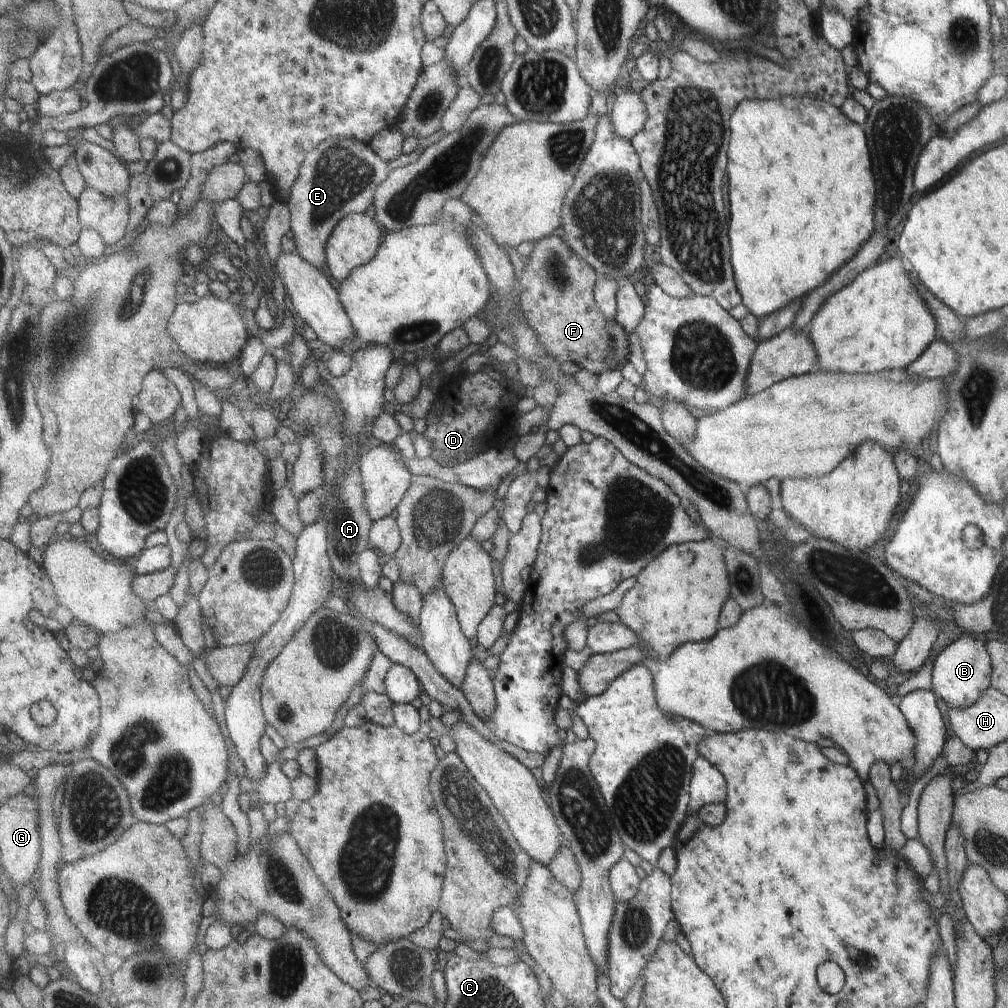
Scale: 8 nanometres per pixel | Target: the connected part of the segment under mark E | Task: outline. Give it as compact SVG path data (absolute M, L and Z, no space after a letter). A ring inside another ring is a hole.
M331 138L307 153L301 176L288 200L295 252L323 272L323 266L328 266L327 242L339 222L351 214L365 213L379 186L395 170L391 161L383 160L369 144L353 138Z

